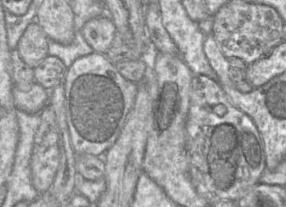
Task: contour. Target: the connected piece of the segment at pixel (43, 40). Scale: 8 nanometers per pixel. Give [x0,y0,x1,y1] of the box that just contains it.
[17,21,49,68]

